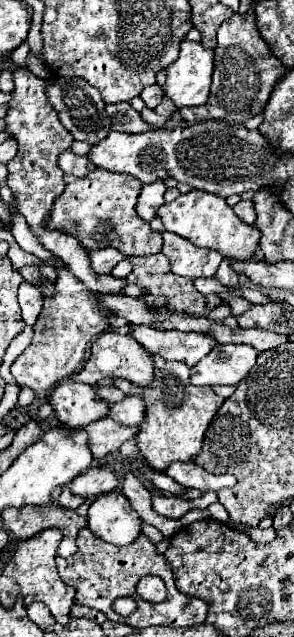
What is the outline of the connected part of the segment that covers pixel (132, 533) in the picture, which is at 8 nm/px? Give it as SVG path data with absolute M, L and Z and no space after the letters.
M118 491L96 497L88 509L88 529L118 547L134 543L142 533L140 525L142 519L132 509L126 495Z

